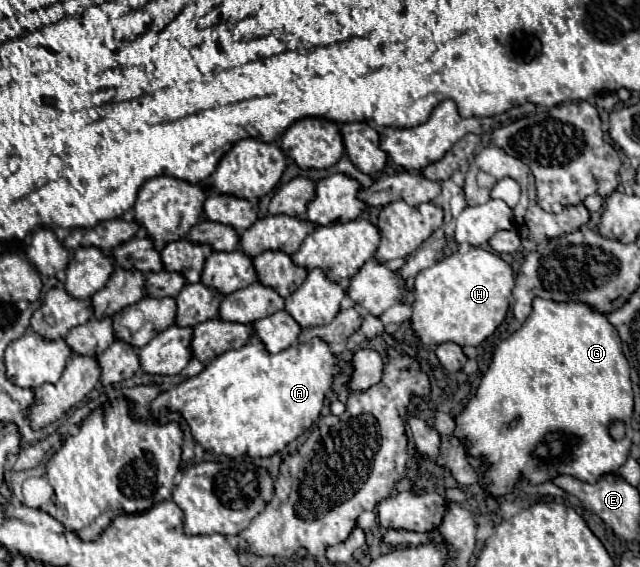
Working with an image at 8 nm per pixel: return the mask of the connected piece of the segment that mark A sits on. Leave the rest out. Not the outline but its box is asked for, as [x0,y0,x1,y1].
[149,338,337,458]

